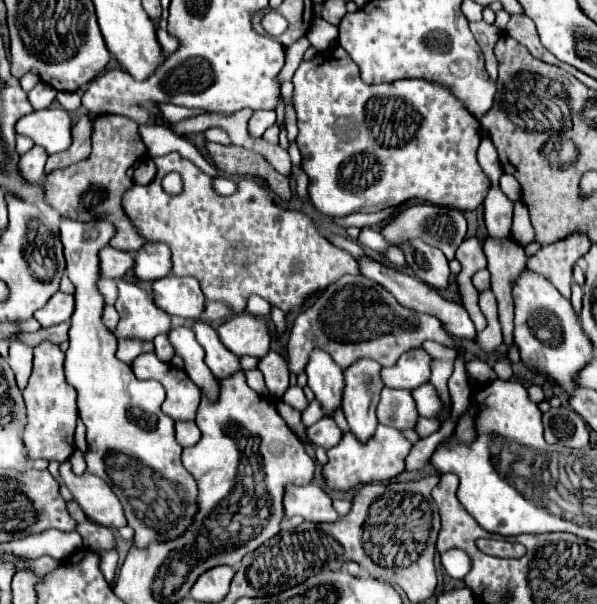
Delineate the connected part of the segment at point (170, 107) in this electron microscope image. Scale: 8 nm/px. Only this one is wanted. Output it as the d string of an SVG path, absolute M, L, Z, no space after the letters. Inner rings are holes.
M160 104L159 108L161 108L161 112L165 119L172 124L184 120L185 118L205 113L204 110L188 109L173 104Z

